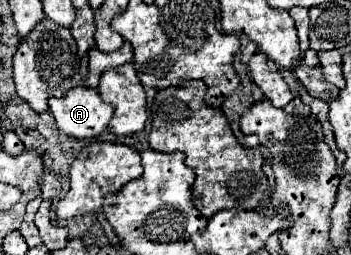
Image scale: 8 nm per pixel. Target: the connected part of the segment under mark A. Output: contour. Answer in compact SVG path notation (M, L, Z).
M78 85L62 99L50 97L50 113L58 129L72 139L94 139L110 123L114 107L100 99L98 91Z

